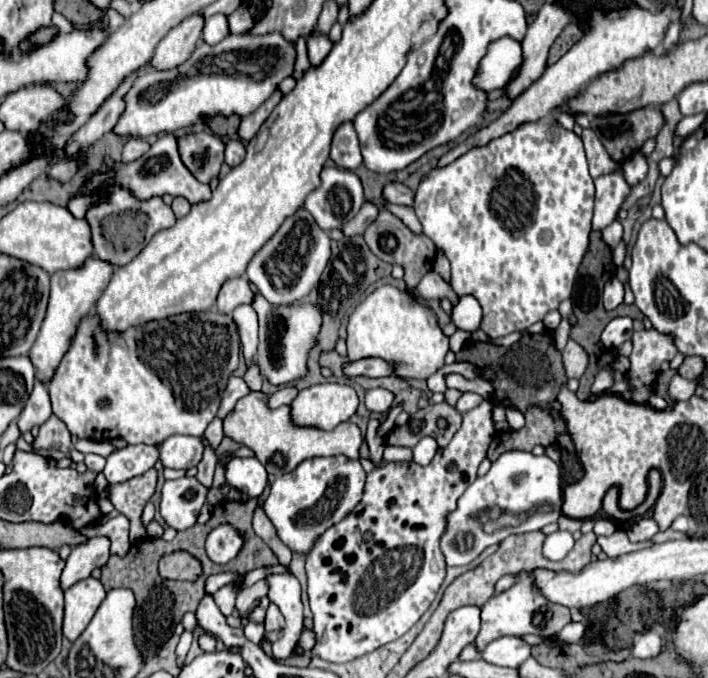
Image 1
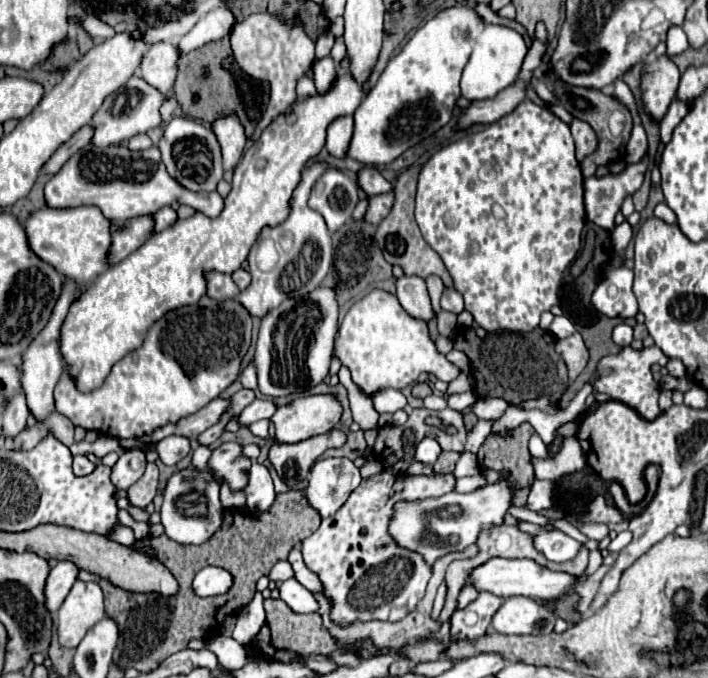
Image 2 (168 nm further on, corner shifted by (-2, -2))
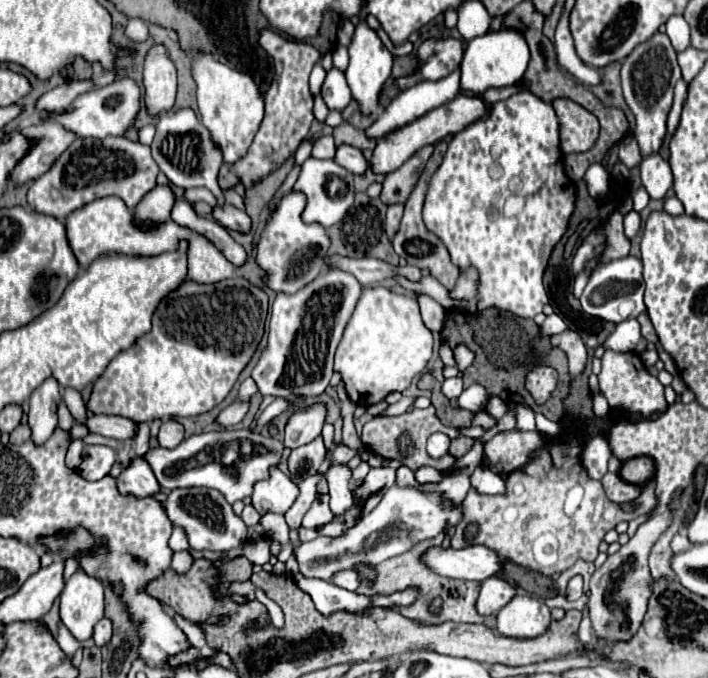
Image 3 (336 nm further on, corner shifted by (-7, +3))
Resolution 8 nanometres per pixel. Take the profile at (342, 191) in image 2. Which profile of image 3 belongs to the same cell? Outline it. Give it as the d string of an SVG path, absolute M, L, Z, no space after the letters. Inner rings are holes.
M308 157L300 165L300 175L292 189L298 189L300 193L306 193L306 209L302 211L302 221L306 223L318 223L322 227L332 227L334 223L342 221L342 217L348 213L350 205L354 203L354 181L352 173L336 165L332 159L316 159Z

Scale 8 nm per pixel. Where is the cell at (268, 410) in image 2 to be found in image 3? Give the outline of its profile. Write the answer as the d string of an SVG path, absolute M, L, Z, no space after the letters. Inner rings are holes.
M234 401L232 405L228 405L226 409L222 409L222 411L218 413L216 423L222 425L222 427L236 425L236 423L240 423L240 421L244 419L246 411L248 411L248 403L238 403L238 401Z

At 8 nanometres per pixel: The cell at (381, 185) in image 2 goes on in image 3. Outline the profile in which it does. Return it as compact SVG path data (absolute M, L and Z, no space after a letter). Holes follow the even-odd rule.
M340 145L340 147L336 149L334 161L336 161L338 165L342 165L344 169L348 169L350 173L364 173L364 171L370 167L368 161L364 159L362 151L358 151L358 149L352 147L352 145Z

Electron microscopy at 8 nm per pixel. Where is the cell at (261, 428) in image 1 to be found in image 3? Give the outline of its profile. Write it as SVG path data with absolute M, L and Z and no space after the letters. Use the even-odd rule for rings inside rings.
M316 437L312 443L294 449L288 457L288 467L290 467L292 479L296 483L300 483L304 477L314 475L320 469L324 459L326 459L326 449L322 443L322 437Z

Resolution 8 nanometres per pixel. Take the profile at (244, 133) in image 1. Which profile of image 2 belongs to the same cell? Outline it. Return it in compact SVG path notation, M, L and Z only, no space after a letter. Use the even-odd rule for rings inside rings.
M251 14L249 18L245 18L243 22L237 22L233 26L231 50L237 58L237 64L247 74L269 82L271 96L269 96L267 110L255 128L255 136L253 136L253 140L255 140L255 138L259 138L263 128L267 128L271 124L271 120L275 116L287 112L291 108L291 104L295 102L295 98L297 98L295 84L315 62L315 42L307 36L305 26L301 22L289 24L285 20L279 20L279 16L275 16L275 14Z

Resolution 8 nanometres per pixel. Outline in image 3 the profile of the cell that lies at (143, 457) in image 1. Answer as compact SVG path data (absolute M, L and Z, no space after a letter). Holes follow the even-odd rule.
M134 459L128 469L120 473L118 481L118 491L122 495L132 495L132 497L152 497L160 493L160 485L150 469L148 463L142 459Z

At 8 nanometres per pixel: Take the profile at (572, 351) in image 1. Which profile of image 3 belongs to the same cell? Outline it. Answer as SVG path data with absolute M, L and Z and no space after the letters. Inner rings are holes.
M566 329L564 333L552 335L550 343L560 347L568 355L568 367L570 367L572 377L576 377L576 375L580 375L584 371L588 355L586 355L586 347L584 347L584 343L582 343L582 339L580 339L580 335L576 331Z

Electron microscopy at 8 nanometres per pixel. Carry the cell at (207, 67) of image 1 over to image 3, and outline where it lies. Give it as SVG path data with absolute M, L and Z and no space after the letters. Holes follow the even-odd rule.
M124 77L120 81L114 81L106 87L100 87L100 89L94 89L94 91L88 91L88 93L82 93L78 95L68 109L64 109L62 113L58 113L56 121L72 131L76 137L94 137L94 139L104 139L108 135L124 135L124 131L134 123L136 119L136 113L140 109L140 97L142 97L142 91L140 87Z

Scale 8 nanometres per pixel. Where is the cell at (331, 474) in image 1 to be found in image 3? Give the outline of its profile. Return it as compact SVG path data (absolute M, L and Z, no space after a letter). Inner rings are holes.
M334 465L326 471L328 489L330 489L330 511L340 517L350 509L354 503L352 491L350 491L350 469L346 465Z

